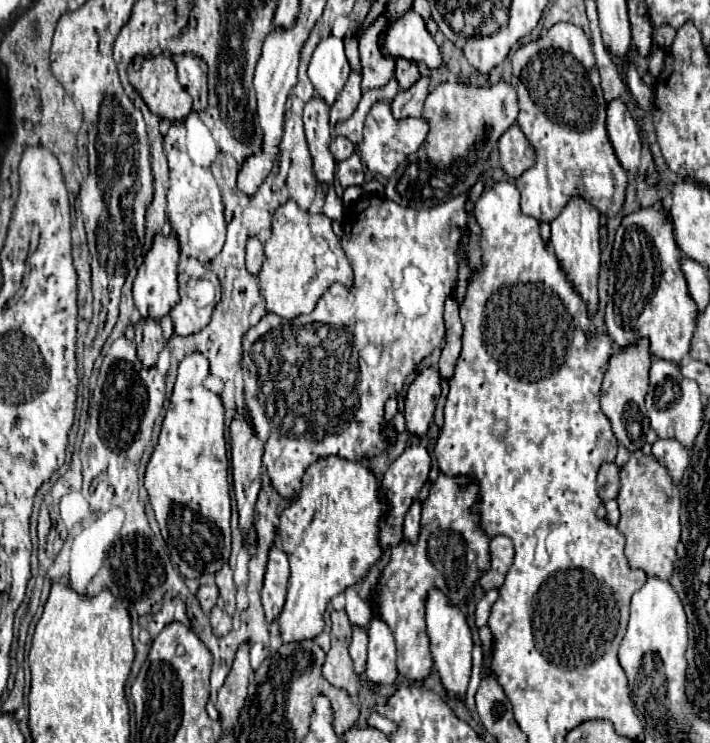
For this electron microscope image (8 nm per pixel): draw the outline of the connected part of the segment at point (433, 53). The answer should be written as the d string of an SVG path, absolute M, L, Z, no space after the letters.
M409 9L389 27L389 31L380 37L379 46L383 55L405 57L417 63L425 61L429 67L441 65L439 47L427 31L423 17L413 9Z

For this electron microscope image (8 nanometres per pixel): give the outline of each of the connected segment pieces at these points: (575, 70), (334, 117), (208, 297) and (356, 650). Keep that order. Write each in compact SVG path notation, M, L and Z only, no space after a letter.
M555 23L543 37L525 43L513 55L513 85L519 93L519 119L517 125L537 153L537 161L517 181L521 193L521 211L537 221L553 221L571 197L583 197L601 215L613 217L625 203L627 171L621 167L605 127L607 101L599 85L599 71L595 65L593 45L581 27L571 23Z
M351 73L343 91L339 93L335 105L331 105L331 123L335 125L335 123L345 121L347 117L351 117L359 99L361 99L361 75Z
M181 257L181 261L179 261L179 295L181 295L181 301L171 309L169 317L173 319L175 335L187 337L187 335L193 335L193 333L201 331L209 323L211 313L221 299L219 279L211 269L201 265L197 259Z
M353 627L353 641L351 641L351 659L353 659L353 667L355 673L361 681L367 681L367 677L363 677L363 665L367 663L367 633L361 627Z

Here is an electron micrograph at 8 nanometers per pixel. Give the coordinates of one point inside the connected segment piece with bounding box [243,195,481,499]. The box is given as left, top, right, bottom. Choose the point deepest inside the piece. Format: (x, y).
(305, 382)

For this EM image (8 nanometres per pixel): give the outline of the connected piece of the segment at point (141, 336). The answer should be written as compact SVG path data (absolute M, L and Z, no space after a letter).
M141 319L135 327L135 345L137 357L143 363L143 367L155 367L157 357L163 349L161 325L155 319Z

